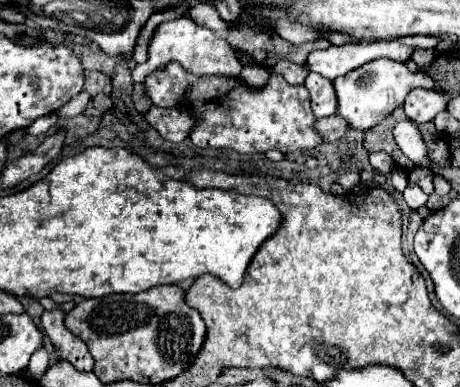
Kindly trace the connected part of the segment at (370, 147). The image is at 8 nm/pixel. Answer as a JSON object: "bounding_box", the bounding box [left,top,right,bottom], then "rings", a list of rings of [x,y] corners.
{"bounding_box":[364,109,412,169],"rings":[[[394,109],[378,127],[372,127],[370,131],[364,133],[364,147],[370,153],[372,151],[386,151],[396,161],[398,167],[410,169],[412,163],[406,157],[402,157],[402,153],[400,153],[400,149],[398,149],[398,145],[394,143],[394,137],[392,137],[392,129],[400,119],[404,119],[404,111]]]}

